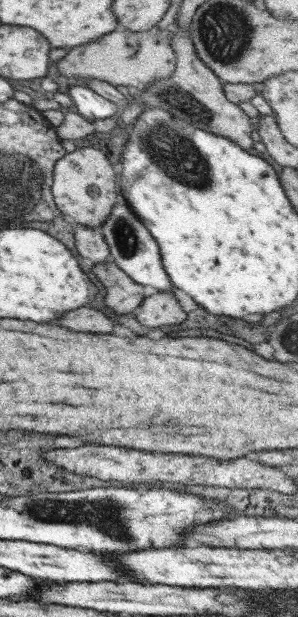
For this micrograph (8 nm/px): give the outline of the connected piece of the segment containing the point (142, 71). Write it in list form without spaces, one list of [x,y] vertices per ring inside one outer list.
[[[158,26],[149,31],[133,32],[126,29],[105,34],[97,42],[73,47],[63,59],[56,62],[58,73],[65,78],[104,80],[113,86],[127,86],[138,94],[150,87],[157,79],[173,75],[176,56],[171,48],[172,28],[160,31]]]

